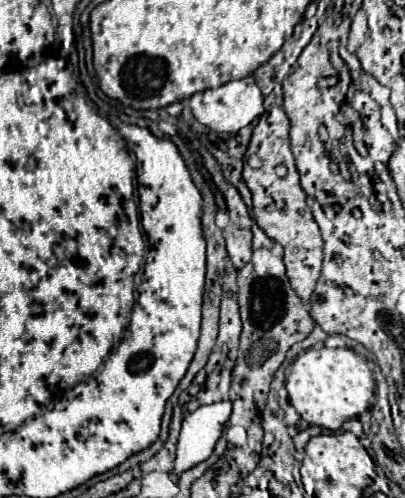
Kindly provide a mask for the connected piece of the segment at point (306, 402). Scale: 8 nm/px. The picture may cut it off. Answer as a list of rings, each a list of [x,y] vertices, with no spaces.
[[[306,349],[288,369],[286,389],[290,405],[300,413],[302,421],[308,425],[320,425],[324,429],[336,431],[348,419],[358,417],[370,407],[376,383],[368,363],[352,349]]]

